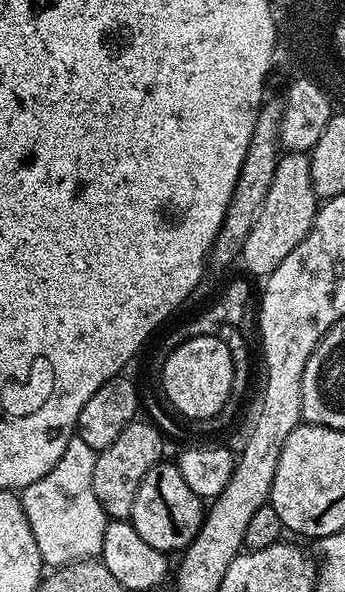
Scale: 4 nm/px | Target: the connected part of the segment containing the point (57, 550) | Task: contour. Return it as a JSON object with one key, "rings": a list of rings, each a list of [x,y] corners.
{"rings":[[[75,434],[67,442],[63,458],[59,458],[59,462],[55,462],[55,466],[39,478],[39,482],[31,482],[31,486],[20,489],[21,505],[27,514],[27,522],[31,522],[31,534],[35,534],[35,546],[39,546],[42,565],[50,569],[62,568],[65,564],[80,560],[92,560],[101,555],[107,517],[103,506],[99,506],[99,498],[95,498],[95,486],[91,486],[97,454],[97,450],[87,446],[83,438]]]}

